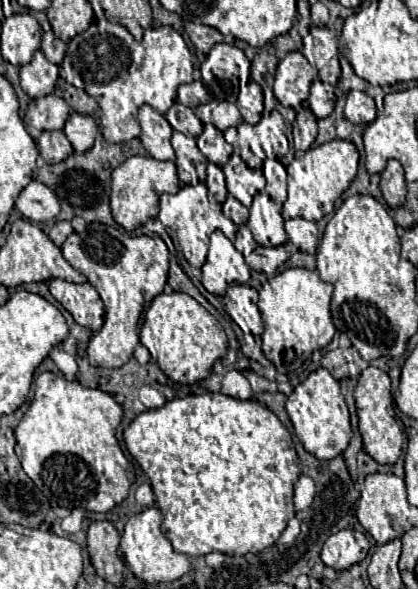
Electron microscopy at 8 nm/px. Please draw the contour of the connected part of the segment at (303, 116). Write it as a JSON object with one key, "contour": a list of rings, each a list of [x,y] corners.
{"contour":[[[311,111],[297,113],[293,123],[293,141],[297,151],[307,151],[317,137],[317,117]]]}

